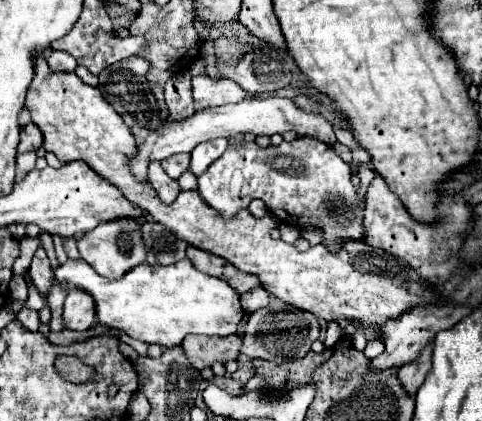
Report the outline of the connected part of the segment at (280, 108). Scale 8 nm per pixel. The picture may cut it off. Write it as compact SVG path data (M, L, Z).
M266 97L266 99L248 99L248 101L240 101L234 105L220 105L220 107L212 107L206 111L196 111L194 117L190 117L188 121L182 123L166 123L166 127L162 127L162 131L154 131L154 135L150 135L150 139L146 139L146 143L138 145L138 157L132 159L132 169L134 175L140 181L146 181L146 171L148 171L148 163L152 159L166 159L178 151L192 151L198 143L208 141L212 137L238 137L238 135L246 135L246 133L254 133L258 135L274 135L274 133L296 133L298 137L314 137L314 139L322 139L322 143L334 145L336 143L336 135L334 129L330 125L330 121L322 115L322 113L312 113L312 111L304 111L302 107L298 107L294 103L294 99L286 99L286 97Z

